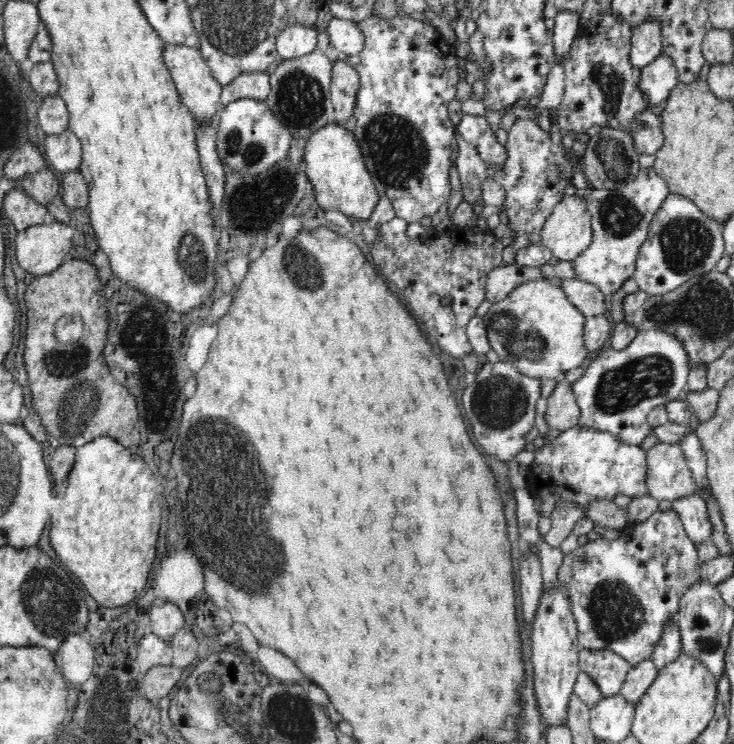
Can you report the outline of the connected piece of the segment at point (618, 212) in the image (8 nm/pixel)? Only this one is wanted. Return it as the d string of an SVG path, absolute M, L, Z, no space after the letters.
M652 168L639 169L636 178L621 185L619 189L596 189L584 196L592 223L592 242L590 246L573 260L574 272L578 280L598 286L604 294L616 292L622 284L633 277L637 252L649 232L649 224L654 214L660 208L661 202L668 196L669 186L666 181L656 174Z

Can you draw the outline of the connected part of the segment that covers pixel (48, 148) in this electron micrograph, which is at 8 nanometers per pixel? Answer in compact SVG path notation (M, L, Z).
M68 128L57 135L45 138L45 154L52 168L58 172L78 171L83 155L80 139Z

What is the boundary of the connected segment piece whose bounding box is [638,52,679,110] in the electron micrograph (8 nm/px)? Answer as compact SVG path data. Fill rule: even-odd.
M660 52L654 62L641 69L638 81L639 89L647 100L647 108L650 110L667 100L671 88L678 82L679 76L673 60Z

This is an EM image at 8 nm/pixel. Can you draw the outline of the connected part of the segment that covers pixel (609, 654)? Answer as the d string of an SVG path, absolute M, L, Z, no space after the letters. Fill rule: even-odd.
M581 648L579 654L580 671L584 671L594 679L600 687L602 696L620 693L632 665L611 650L587 650Z

